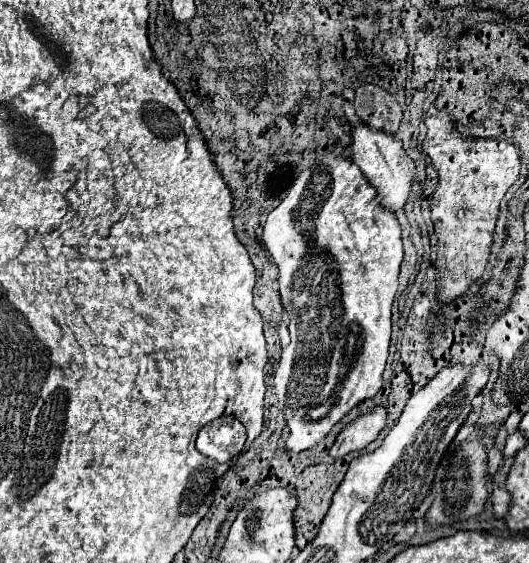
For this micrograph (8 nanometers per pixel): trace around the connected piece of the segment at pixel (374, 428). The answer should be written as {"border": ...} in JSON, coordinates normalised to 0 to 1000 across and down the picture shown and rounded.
{"border":[[[711,719],[696,726],[688,737],[677,737],[639,769],[624,798],[624,808],[650,812],[665,801],[688,798],[696,787],[703,787],[715,776],[726,755],[730,755],[730,719]]]}

